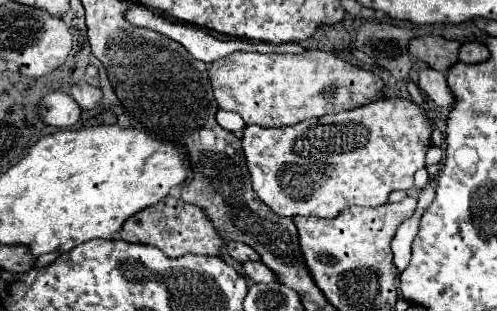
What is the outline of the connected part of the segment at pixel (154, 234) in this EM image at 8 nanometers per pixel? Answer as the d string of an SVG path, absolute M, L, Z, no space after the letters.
M170 195L166 199L162 199L162 201L158 201L154 207L146 207L146 209L138 211L138 215L132 215L124 223L124 227L120 231L120 239L128 241L128 243L154 245L172 259L182 257L186 253L220 257L222 255L220 249L224 245L222 237L218 235L212 221L202 211L202 207L192 205L192 203L184 203L182 199L174 199Z

